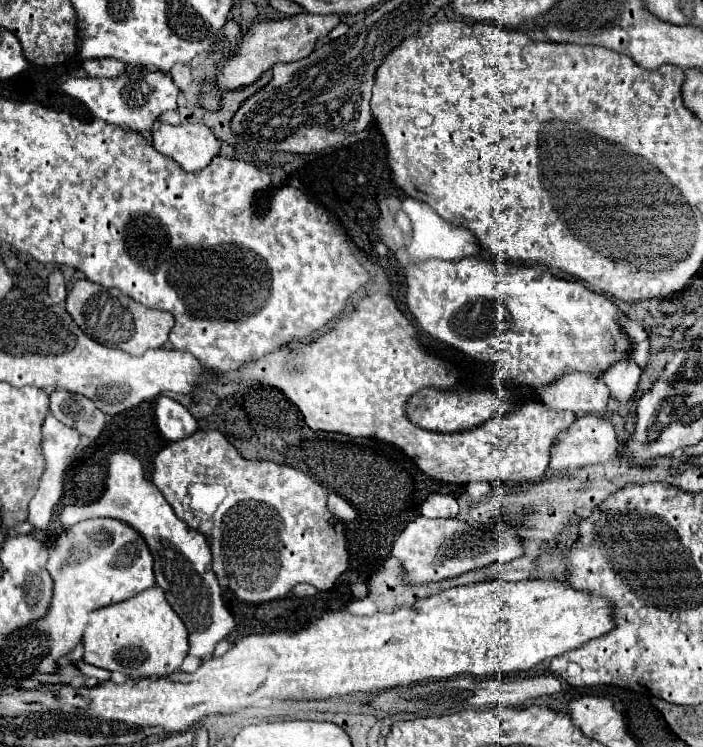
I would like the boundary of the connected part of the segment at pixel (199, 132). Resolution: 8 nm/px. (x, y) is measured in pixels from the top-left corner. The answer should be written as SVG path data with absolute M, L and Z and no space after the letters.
M159 124L153 130L153 148L173 158L185 172L205 168L219 154L219 140L203 124Z

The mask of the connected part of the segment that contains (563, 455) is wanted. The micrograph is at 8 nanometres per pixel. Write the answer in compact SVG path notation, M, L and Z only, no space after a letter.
M583 414L571 424L571 428L555 436L555 444L551 446L551 468L565 470L565 468L579 468L585 464L611 462L617 458L617 448L619 448L619 442L617 442L613 424L607 418L601 418L597 414Z

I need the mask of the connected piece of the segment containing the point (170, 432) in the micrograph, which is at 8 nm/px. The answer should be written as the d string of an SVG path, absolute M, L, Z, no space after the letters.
M159 396L155 406L155 418L161 434L167 440L181 440L197 430L197 422L189 414L189 410L167 396Z

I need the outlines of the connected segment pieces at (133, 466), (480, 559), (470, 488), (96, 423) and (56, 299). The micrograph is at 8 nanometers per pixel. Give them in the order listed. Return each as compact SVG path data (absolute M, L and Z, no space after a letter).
M127 450L113 452L107 458L105 490L101 498L103 518L115 518L131 524L131 528L135 528L149 546L149 552L155 558L155 582L165 592L167 602L179 614L189 632L189 654L201 660L211 658L217 642L235 630L235 618L223 604L221 586L211 570L211 550L205 536L175 516L161 490L145 478L143 464Z
M419 516L407 524L399 534L399 540L393 542L391 556L399 560L403 570L405 584L429 584L449 578L457 578L465 572L491 566L495 562L507 564L525 554L523 548L523 526L517 522L505 520L505 516L495 516L491 522L473 528L469 522L459 518L425 518Z
M475 482L469 483L466 486L467 493L475 502L480 501L481 496L487 494L490 489L491 487L489 487L489 485Z
M51 392L51 412L57 420L75 428L87 438L97 438L105 428L105 414L95 406L93 400L75 392Z
M55 268L49 274L49 296L53 300L53 304L61 304L67 298L67 288L65 288L65 280L59 268Z

